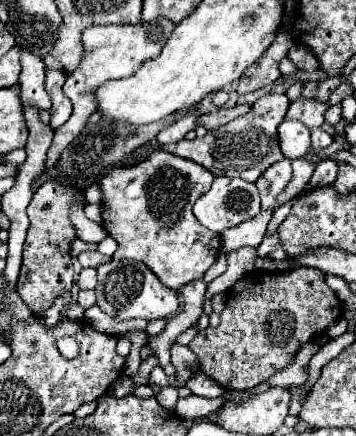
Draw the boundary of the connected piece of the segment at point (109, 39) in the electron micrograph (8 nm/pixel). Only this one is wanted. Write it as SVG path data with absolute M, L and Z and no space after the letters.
M156 18L152 22L144 22L144 24L110 24L110 26L92 26L86 28L82 32L82 46L84 46L84 60L78 64L78 68L74 72L68 74L66 82L64 82L64 94L72 100L74 112L70 116L70 120L60 126L58 130L54 130L54 138L52 138L52 148L48 150L48 160L44 170L52 170L54 164L58 162L60 152L80 134L80 130L86 124L86 118L96 110L96 98L94 98L94 90L108 82L108 80L116 80L116 78L128 78L132 76L132 72L136 72L136 68L140 68L142 62L152 60L160 54L164 42L168 40L168 36L172 34L174 24L166 18Z

